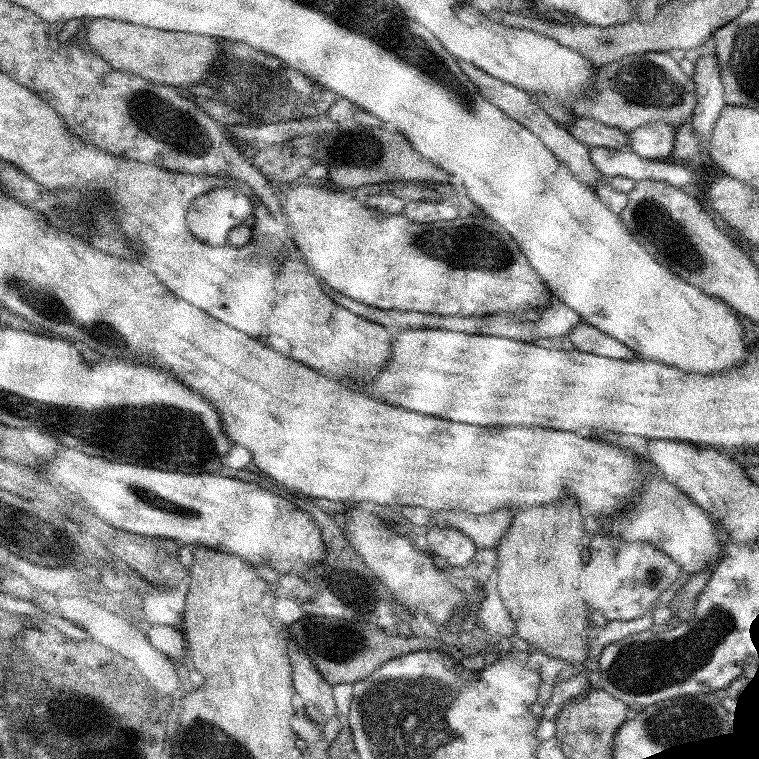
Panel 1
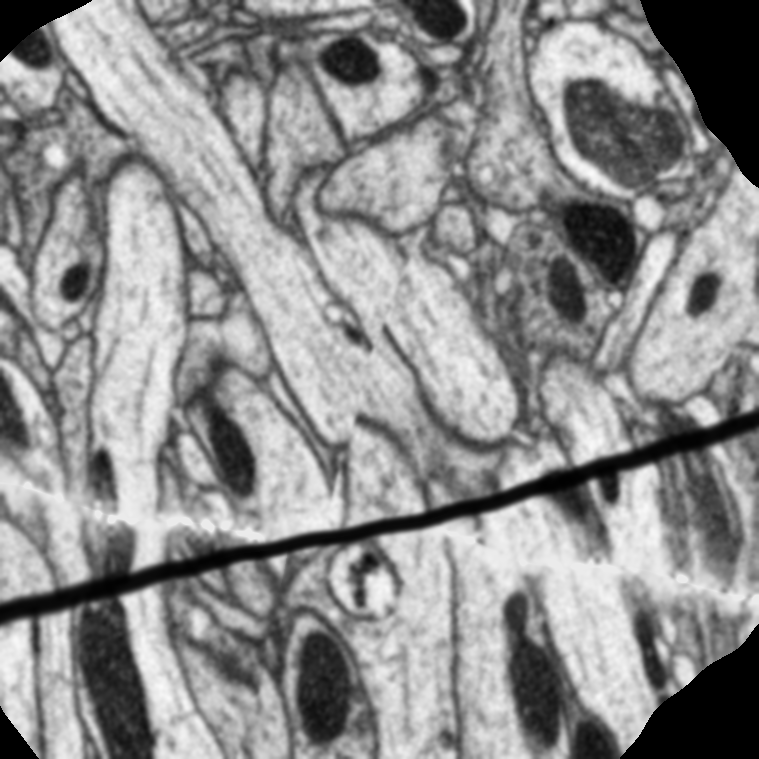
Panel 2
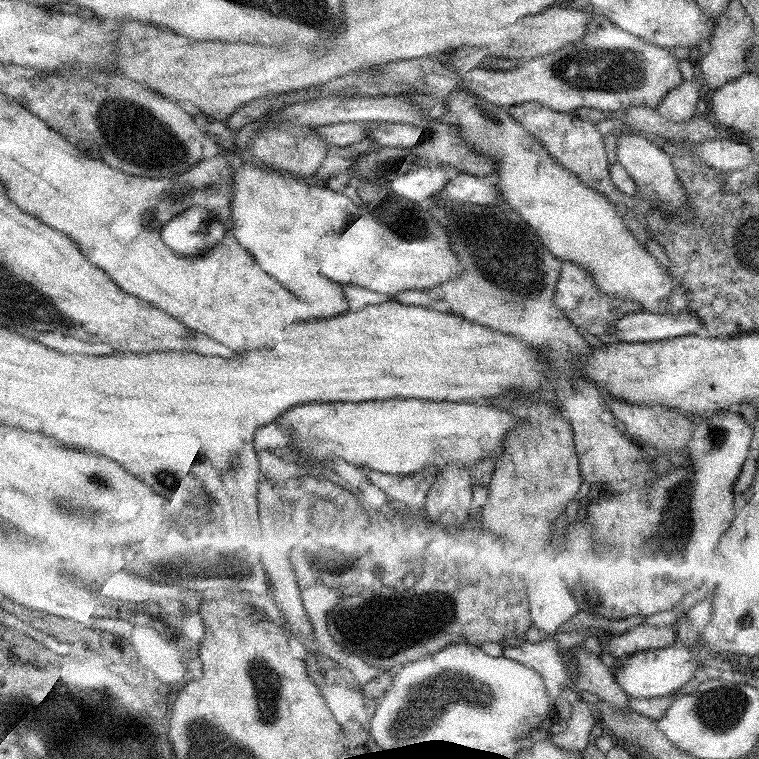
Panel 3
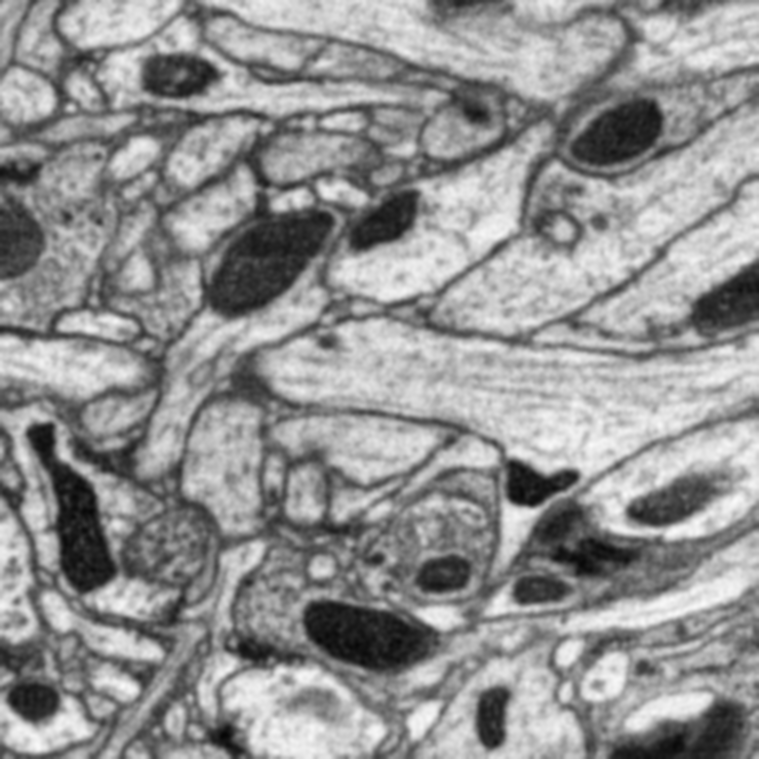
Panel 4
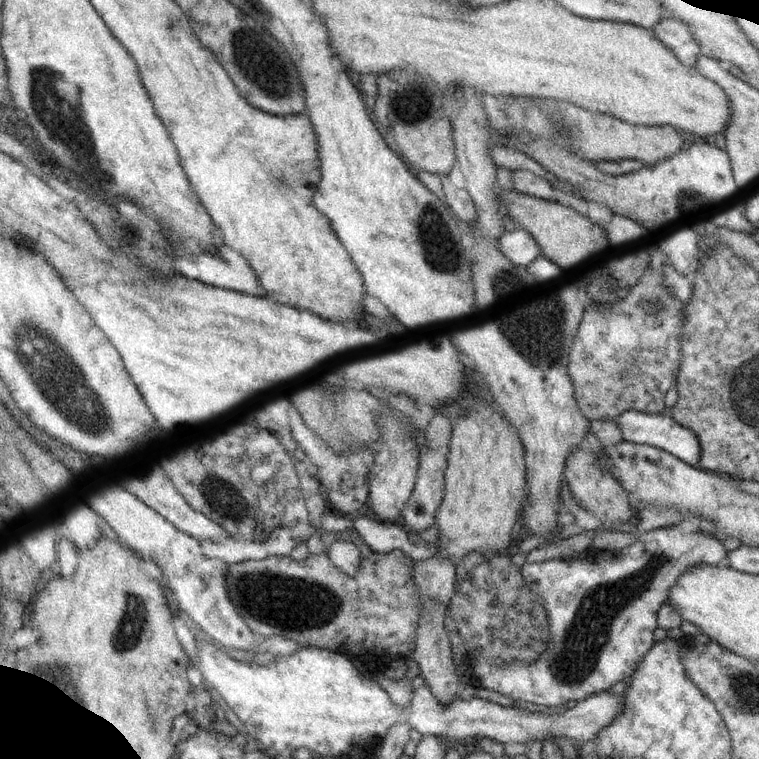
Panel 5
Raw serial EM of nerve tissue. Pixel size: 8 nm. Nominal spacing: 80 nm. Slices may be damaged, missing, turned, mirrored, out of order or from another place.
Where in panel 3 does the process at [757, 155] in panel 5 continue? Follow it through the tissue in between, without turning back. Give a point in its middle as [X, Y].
[653, 10]

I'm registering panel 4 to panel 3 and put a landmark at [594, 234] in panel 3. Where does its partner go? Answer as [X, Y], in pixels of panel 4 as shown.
[172, 238]

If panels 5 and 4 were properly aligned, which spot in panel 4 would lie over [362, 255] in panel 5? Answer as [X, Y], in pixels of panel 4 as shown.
[462, 259]

